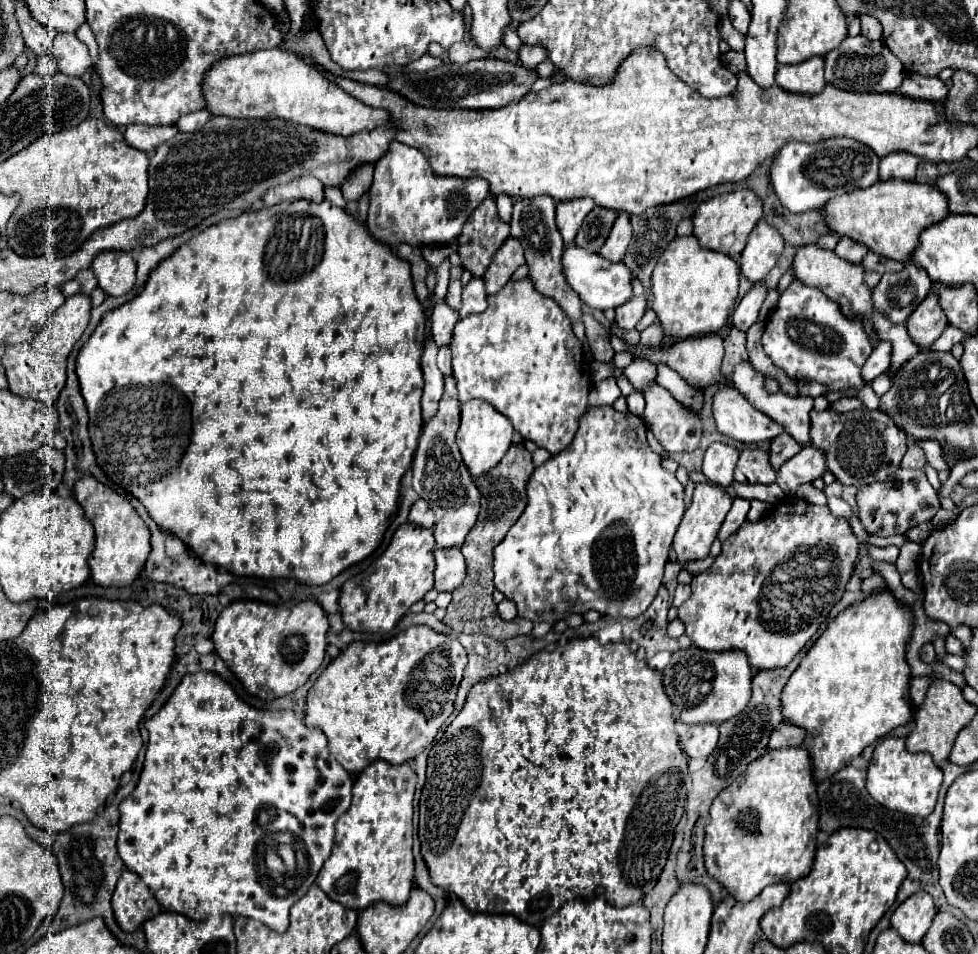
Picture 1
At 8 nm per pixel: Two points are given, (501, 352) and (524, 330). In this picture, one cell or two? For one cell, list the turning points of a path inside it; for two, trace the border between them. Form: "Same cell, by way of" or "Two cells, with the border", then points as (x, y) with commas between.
Same cell, by way of (518, 348)

